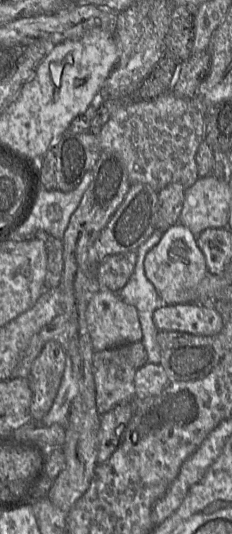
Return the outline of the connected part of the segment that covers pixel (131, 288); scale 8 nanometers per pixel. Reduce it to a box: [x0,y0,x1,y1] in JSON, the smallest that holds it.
[117,229,165,364]

